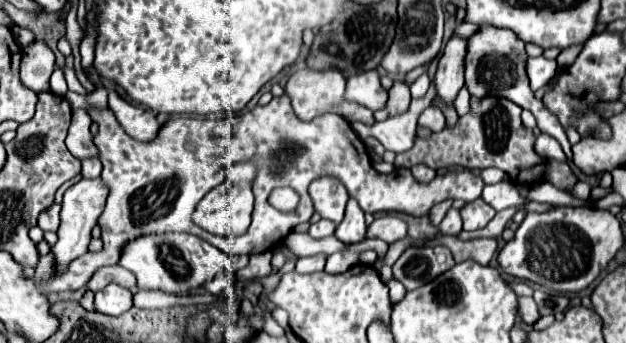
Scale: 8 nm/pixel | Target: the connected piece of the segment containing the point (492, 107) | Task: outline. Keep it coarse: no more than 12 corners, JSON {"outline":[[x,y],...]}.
{"outline":[[507,98],[471,112],[397,154],[405,168],[493,166],[511,182],[571,192],[567,162],[535,152],[535,134]]}

